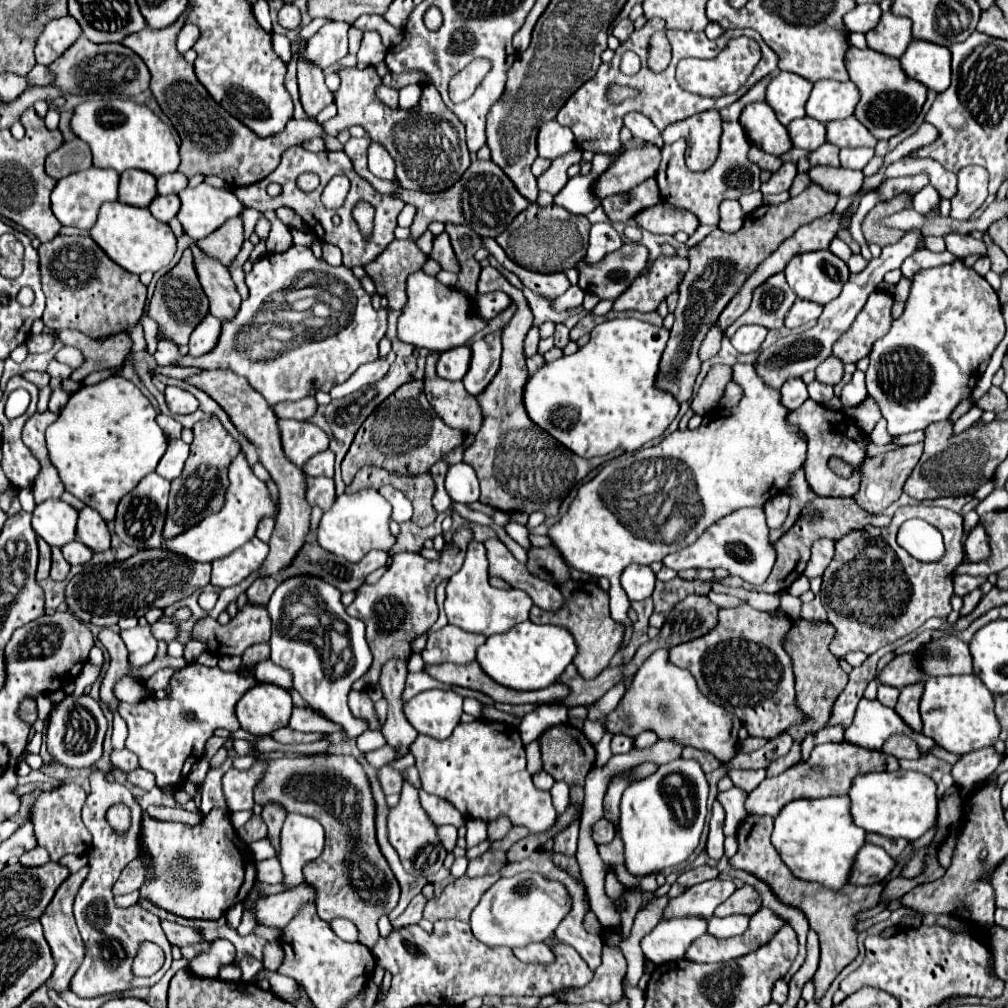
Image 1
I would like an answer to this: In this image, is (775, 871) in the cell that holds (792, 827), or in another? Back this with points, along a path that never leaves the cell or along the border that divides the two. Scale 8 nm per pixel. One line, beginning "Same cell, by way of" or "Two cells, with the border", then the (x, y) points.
Two cells, with the border (774, 818), (771, 841), (779, 852), (781, 859), (783, 859), (784, 864), (800, 880), (820, 883), (827, 889)

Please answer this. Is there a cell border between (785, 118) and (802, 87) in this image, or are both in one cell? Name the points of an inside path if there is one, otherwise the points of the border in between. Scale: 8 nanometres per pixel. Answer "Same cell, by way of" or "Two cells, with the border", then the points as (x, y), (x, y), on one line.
Same cell, by way of (792, 102)

